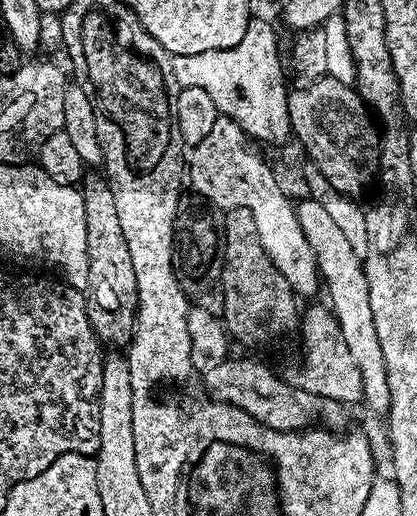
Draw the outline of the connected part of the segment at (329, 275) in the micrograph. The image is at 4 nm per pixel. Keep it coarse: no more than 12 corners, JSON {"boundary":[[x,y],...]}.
{"boundary":[[311,197],[295,204],[327,302],[362,377],[387,416],[386,357],[364,260]]}

